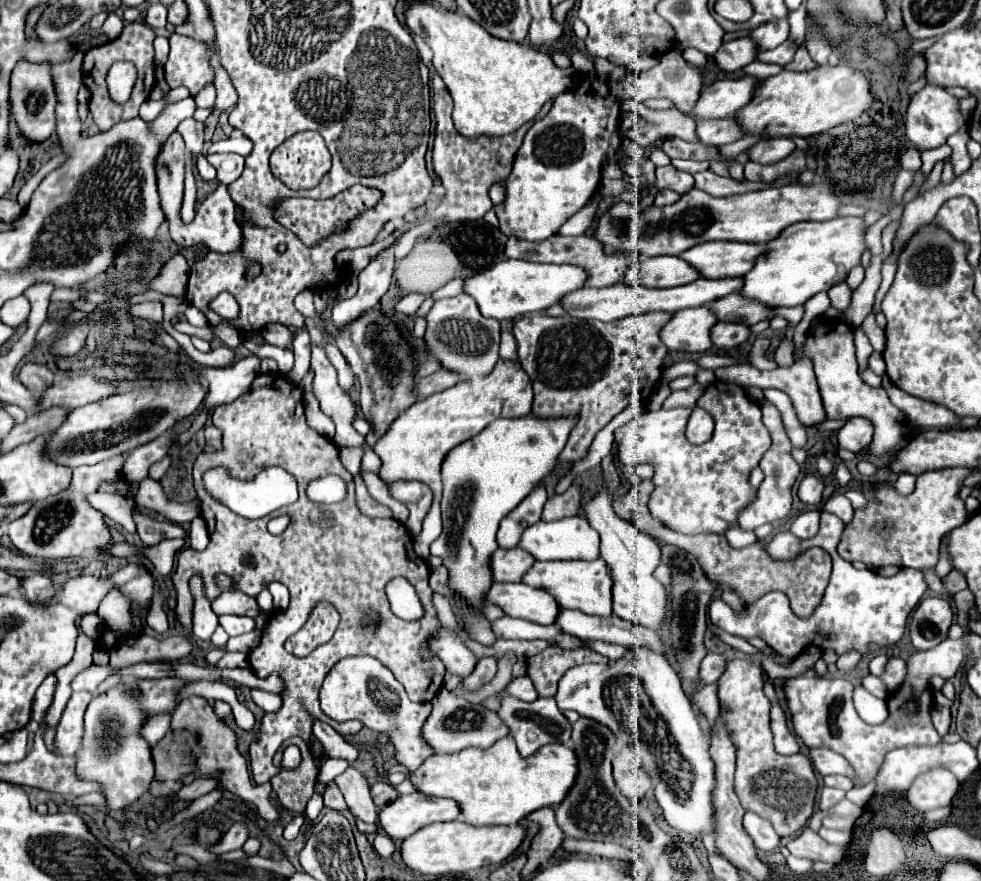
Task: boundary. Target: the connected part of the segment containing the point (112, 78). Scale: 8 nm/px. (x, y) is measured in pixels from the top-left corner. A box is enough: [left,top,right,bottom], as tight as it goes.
[106,61,137,104]

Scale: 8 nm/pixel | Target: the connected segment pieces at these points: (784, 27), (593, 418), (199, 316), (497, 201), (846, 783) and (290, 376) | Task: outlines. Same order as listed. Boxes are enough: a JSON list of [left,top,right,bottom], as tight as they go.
[[751,17,789,51],[513,311,673,463],[184,305,208,327],[489,181,505,205],[823,775,853,789],[285,329,311,385]]

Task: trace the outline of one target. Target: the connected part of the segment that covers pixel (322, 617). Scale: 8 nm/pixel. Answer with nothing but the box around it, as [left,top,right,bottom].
[285,603,339,657]

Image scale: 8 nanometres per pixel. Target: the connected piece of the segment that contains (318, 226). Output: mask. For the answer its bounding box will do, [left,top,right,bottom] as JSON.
[277,185,381,245]

